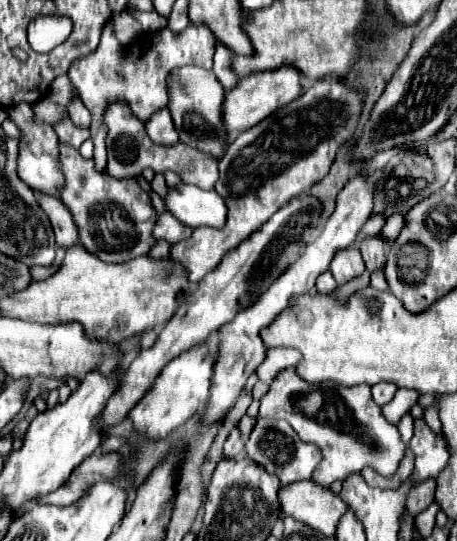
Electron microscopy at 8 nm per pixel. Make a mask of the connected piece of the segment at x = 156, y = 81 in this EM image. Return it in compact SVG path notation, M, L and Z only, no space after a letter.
M109 18L105 30L101 30L99 48L93 54L73 62L69 70L69 78L77 88L83 104L93 114L93 124L91 124L93 132L99 128L99 118L105 106L115 100L125 100L131 112L141 122L147 122L151 114L169 106L169 90L167 90L169 72L177 66L187 66L187 64L213 66L215 46L217 46L217 38L211 34L207 26L191 24L187 30L179 34L171 32L169 28L163 28L159 32L145 36L141 42L123 48L117 42L117 38L113 38L113 18Z

